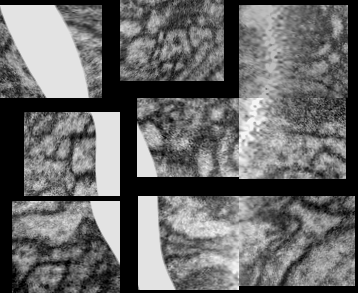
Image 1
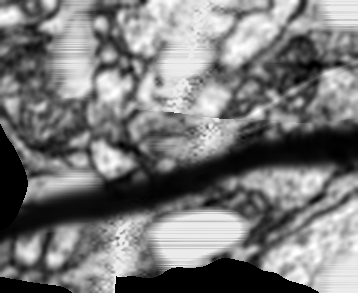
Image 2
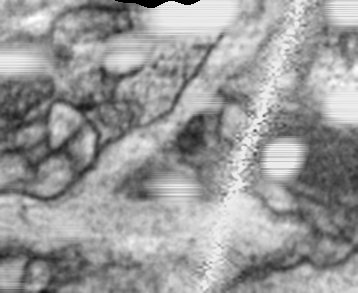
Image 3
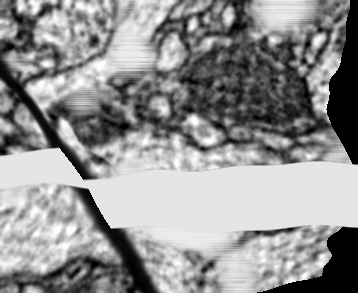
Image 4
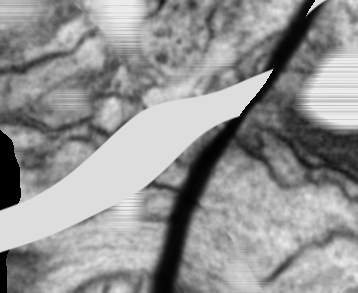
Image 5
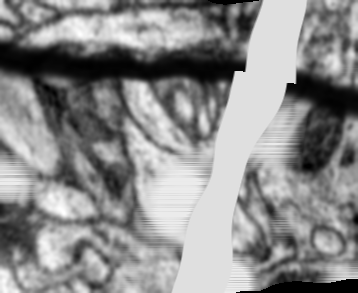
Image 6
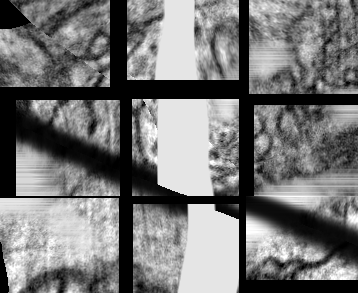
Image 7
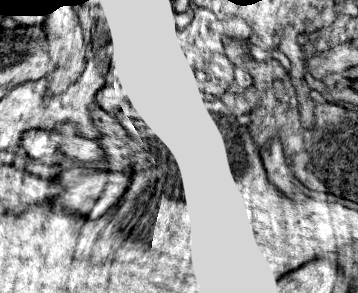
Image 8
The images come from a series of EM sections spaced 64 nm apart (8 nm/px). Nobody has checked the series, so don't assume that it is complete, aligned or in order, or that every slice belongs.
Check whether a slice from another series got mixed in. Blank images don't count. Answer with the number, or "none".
6

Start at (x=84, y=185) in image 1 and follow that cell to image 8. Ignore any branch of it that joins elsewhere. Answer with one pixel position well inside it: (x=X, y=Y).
(x=78, y=147)

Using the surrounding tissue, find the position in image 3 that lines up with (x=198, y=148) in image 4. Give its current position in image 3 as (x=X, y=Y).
(x=264, y=212)

